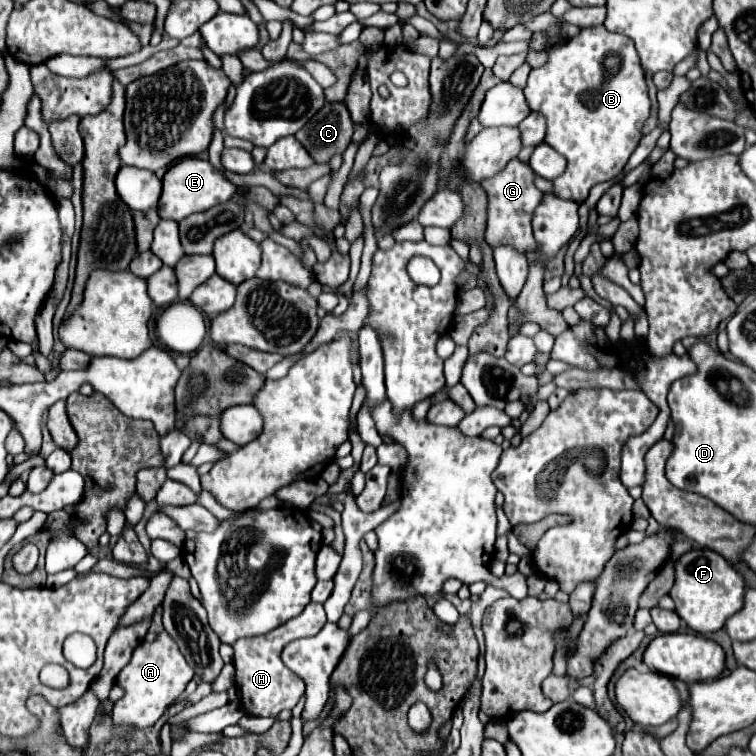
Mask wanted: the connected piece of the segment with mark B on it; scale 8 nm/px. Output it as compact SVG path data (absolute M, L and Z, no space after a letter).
M603 25L581 29L579 35L567 39L557 49L549 47L547 55L549 59L543 67L531 69L523 93L527 97L531 111L541 113L547 119L545 143L567 159L567 169L563 171L563 175L551 181L553 193L561 199L571 199L571 201L587 199L589 191L597 183L611 181L623 171L631 153L639 145L641 127L647 121L651 109L645 73L639 65L639 57L633 41L625 35L607 31Z

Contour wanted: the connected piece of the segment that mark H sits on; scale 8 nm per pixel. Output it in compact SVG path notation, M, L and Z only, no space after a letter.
M309 603L305 611L281 627L269 631L267 635L261 637L249 637L249 639L239 639L233 643L235 657L235 687L241 697L241 705L247 715L255 717L277 717L283 709L293 709L299 699L305 693L305 683L301 677L297 677L293 671L289 671L283 661L281 661L281 649L301 637L313 637L317 631L321 631L321 625L325 625L327 617L323 611L323 605L319 603Z

